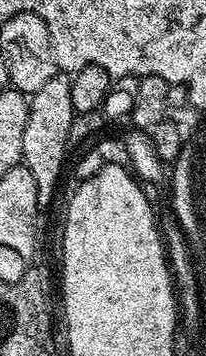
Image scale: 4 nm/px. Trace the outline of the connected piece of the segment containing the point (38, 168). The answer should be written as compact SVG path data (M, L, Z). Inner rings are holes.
M58 73L29 99L27 129L23 133L23 166L31 169L35 189L39 193L39 208L45 209L53 199L53 190L61 179L61 166L65 163L65 146L70 146L75 126L75 112L71 105L70 76Z

